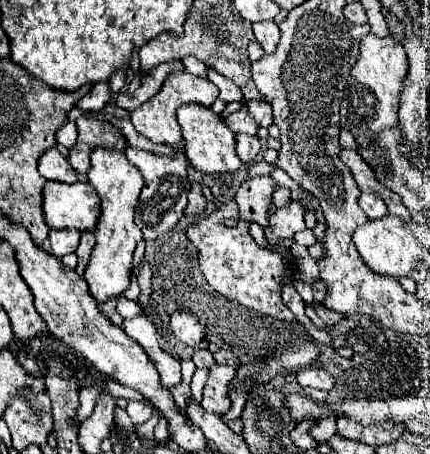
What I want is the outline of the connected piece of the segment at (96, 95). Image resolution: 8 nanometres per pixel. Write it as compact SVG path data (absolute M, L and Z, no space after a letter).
M102 82L98 86L92 86L92 90L80 102L76 102L76 108L98 112L110 102L110 98L112 96L110 96L110 90L108 90L108 82Z

